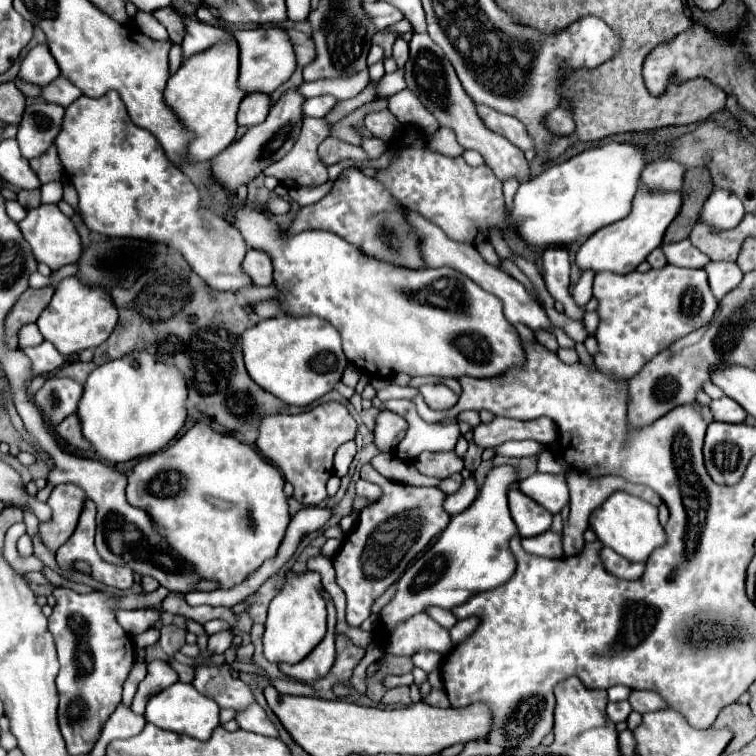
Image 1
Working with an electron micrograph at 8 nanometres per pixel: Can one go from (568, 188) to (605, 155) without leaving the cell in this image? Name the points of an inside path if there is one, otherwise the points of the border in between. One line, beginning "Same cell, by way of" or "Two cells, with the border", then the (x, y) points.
Same cell, by way of (594, 181)

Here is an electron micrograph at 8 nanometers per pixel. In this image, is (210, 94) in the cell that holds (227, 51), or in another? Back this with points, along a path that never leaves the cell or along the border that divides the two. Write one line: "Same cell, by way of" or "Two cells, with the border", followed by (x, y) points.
Same cell, by way of (214, 73)

